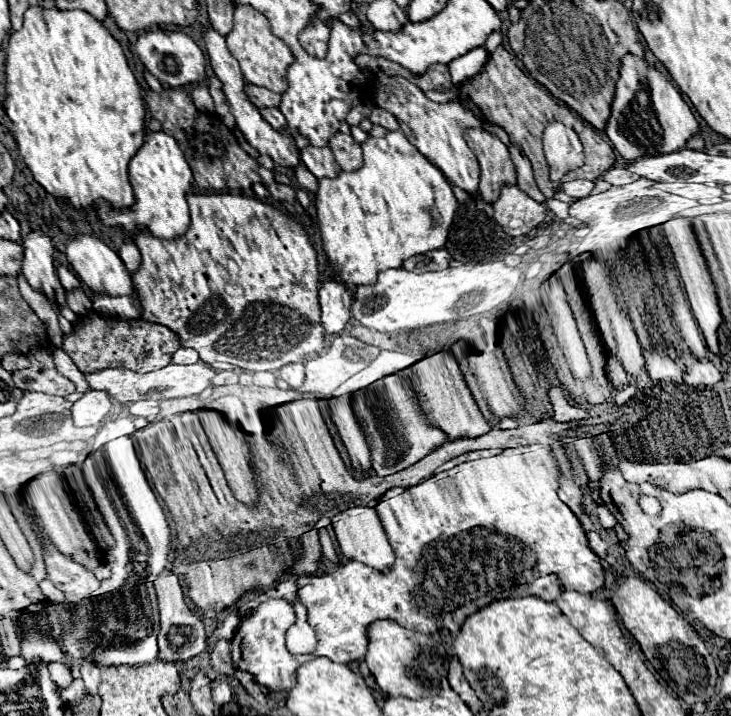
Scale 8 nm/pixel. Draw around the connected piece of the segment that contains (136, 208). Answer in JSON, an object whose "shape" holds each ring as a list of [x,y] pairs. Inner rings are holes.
{"shape":[[[163,131],[149,133],[143,147],[129,161],[129,181],[135,191],[135,205],[131,207],[131,211],[101,211],[101,221],[105,225],[121,225],[127,231],[147,229],[151,235],[161,239],[173,239],[185,233],[190,225],[185,195],[191,189],[193,173],[173,137]]]}

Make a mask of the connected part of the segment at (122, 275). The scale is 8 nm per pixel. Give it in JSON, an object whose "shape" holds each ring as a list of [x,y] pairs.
{"shape":[[[79,235],[73,241],[67,243],[65,249],[67,261],[73,267],[75,275],[93,291],[93,293],[101,293],[101,295],[111,295],[111,297],[119,297],[119,295],[131,295],[133,293],[133,281],[121,261],[121,257],[109,249],[101,239],[91,237],[91,235]]]}

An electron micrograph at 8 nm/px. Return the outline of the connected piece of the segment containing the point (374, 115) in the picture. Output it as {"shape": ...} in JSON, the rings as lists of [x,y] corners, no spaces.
{"shape":[[[373,107],[373,111],[371,111],[369,119],[371,119],[371,123],[385,127],[387,131],[395,131],[395,129],[399,129],[397,119],[395,119],[389,111],[385,111],[385,109],[381,109],[381,107]]]}

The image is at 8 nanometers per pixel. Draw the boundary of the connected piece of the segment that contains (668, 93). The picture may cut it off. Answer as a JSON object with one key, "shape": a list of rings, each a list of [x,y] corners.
{"shape":[[[625,55],[621,75],[617,79],[615,101],[611,105],[611,117],[605,127],[607,137],[621,153],[621,157],[633,161],[645,155],[661,155],[685,149],[685,143],[693,135],[697,135],[697,131],[699,123],[691,113],[689,105],[683,101],[677,87],[645,59]]]}

